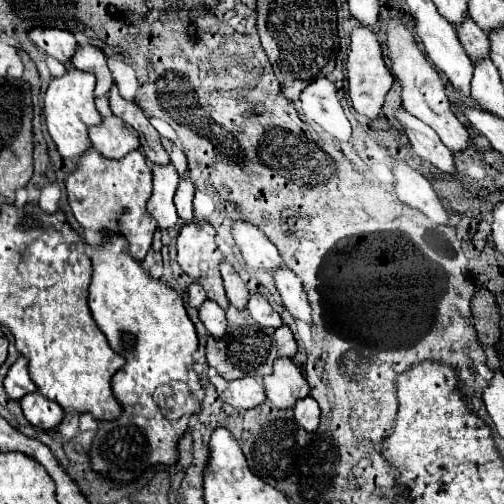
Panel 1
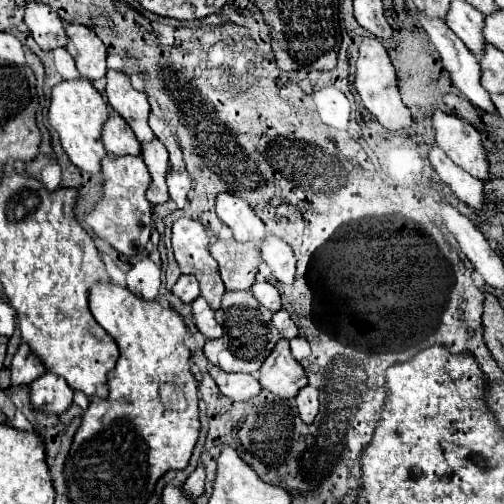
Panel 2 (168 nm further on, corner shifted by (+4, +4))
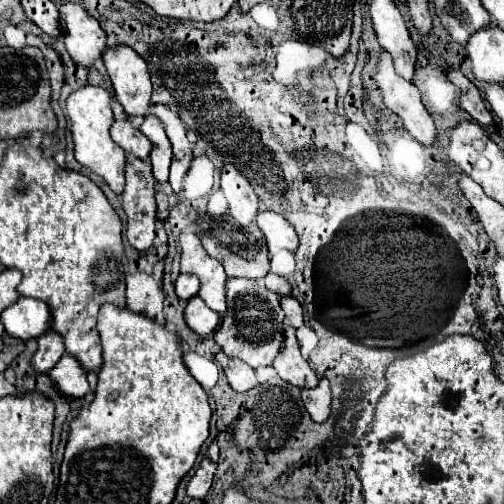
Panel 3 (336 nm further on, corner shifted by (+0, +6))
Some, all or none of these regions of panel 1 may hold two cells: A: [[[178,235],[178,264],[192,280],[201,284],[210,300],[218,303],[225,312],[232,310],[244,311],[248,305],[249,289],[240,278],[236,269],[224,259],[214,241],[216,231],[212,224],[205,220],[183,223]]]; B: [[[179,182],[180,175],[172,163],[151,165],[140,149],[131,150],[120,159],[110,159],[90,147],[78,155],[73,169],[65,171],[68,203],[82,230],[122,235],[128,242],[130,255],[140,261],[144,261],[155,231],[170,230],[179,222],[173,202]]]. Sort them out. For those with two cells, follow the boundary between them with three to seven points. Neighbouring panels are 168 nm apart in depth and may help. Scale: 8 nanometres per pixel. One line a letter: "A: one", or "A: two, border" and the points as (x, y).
A: two, border (224, 261), (218, 268), (223, 288), (231, 307)
B: two, border (151, 165), (152, 187), (146, 201), (146, 211), (158, 229)

